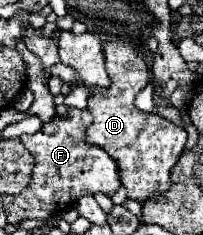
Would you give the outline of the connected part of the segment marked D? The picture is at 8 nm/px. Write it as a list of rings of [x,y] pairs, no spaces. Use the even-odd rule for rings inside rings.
[[[114,36],[104,46],[104,52],[106,72],[112,84],[108,90],[102,88],[88,98],[88,110],[94,120],[86,130],[86,142],[102,148],[116,160],[118,176],[122,186],[128,190],[128,198],[146,202],[170,188],[170,170],[184,150],[186,132],[170,120],[140,112],[134,106],[136,94],[148,84],[148,68],[142,54],[132,44],[126,44],[120,36]]]

